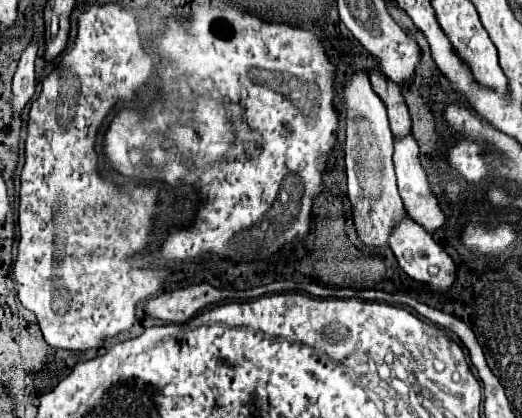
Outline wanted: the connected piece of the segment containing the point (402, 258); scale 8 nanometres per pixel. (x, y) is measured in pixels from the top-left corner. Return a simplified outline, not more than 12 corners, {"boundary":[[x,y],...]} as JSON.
{"boundary":[[412,218],[390,236],[400,268],[448,294],[456,266]]}

